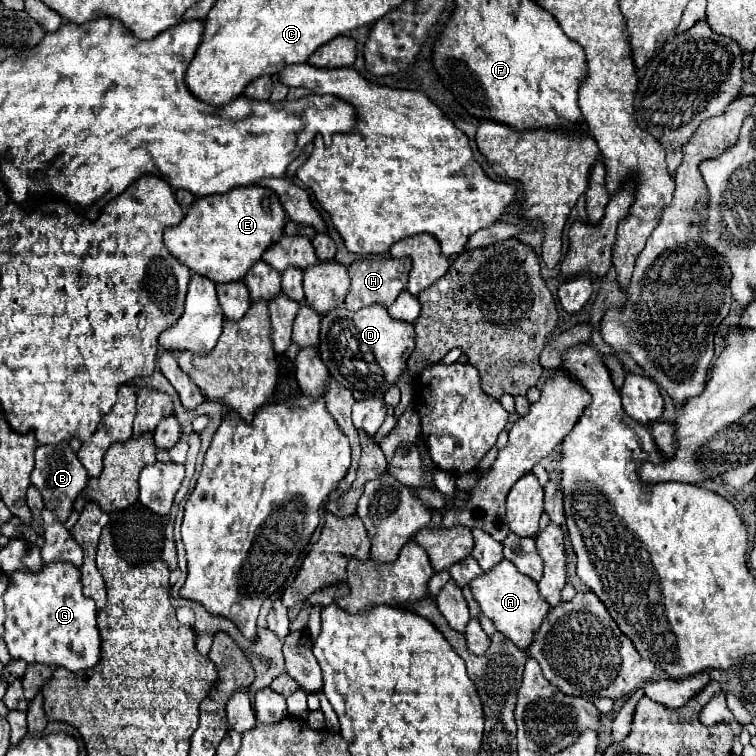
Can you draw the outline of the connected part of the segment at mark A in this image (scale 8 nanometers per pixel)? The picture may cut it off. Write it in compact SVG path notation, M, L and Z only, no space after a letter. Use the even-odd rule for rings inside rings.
M506 559L496 563L490 571L476 577L470 583L470 591L474 595L474 601L480 607L480 613L490 617L492 623L496 625L496 629L502 635L506 635L508 639L512 639L522 649L526 649L532 643L532 637L534 637L536 629L540 627L542 619L550 611L550 605L540 595L538 585L532 579L528 579L526 575L522 575L516 569L516 565L506 561Z

